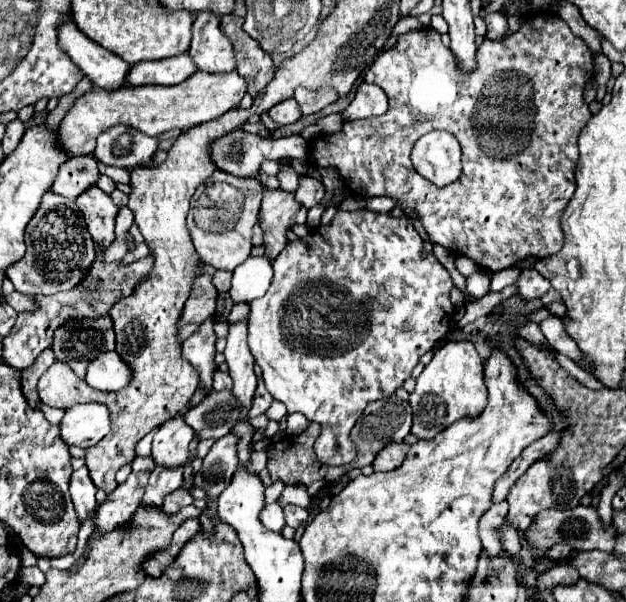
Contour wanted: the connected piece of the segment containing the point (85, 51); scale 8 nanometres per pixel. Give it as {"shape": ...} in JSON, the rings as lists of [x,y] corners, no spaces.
{"shape":[[[72,20],[60,26],[60,46],[98,88],[120,90],[126,86],[130,64],[84,36]]]}

